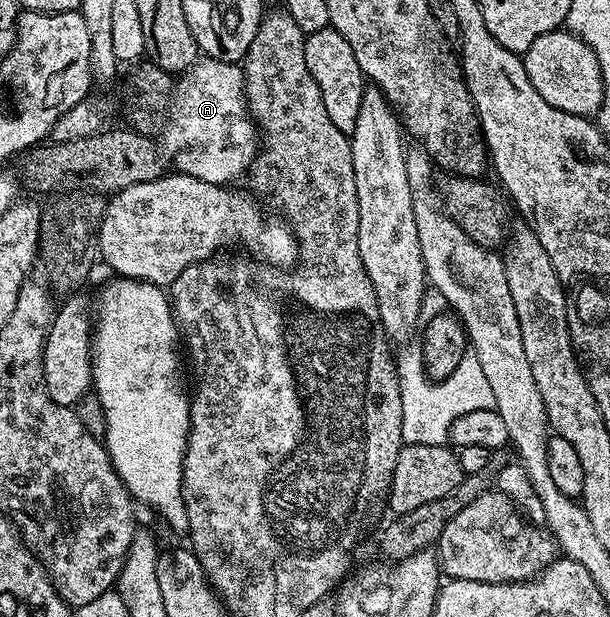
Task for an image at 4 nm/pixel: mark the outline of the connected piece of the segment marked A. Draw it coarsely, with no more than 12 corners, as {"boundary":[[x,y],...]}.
{"boundary":[[197,60],[175,82],[158,148],[228,187],[258,130],[243,64]]}

